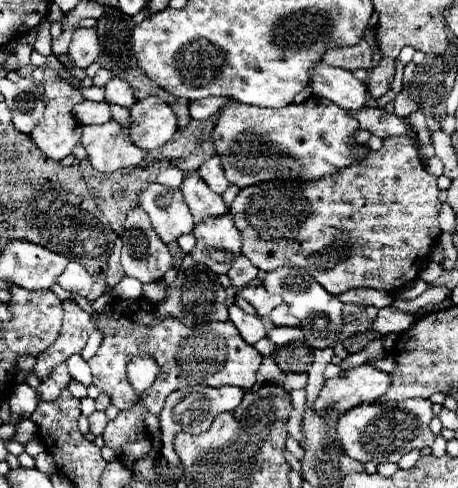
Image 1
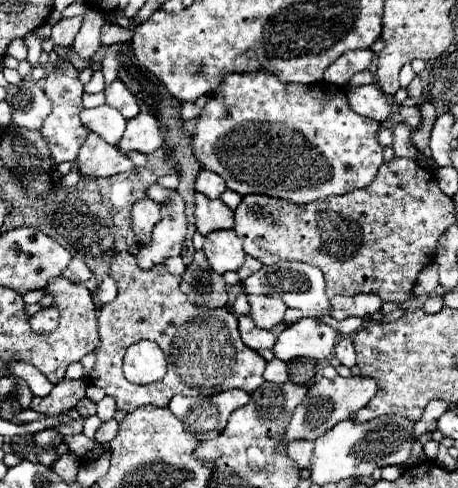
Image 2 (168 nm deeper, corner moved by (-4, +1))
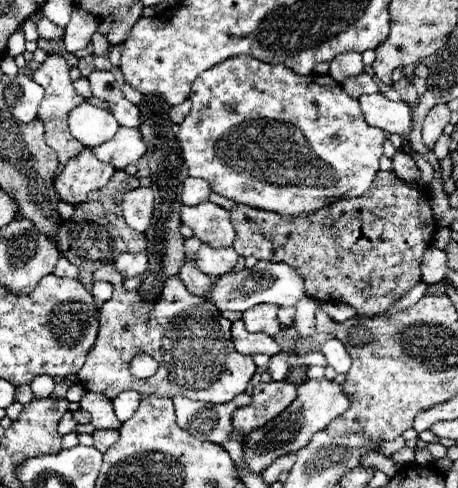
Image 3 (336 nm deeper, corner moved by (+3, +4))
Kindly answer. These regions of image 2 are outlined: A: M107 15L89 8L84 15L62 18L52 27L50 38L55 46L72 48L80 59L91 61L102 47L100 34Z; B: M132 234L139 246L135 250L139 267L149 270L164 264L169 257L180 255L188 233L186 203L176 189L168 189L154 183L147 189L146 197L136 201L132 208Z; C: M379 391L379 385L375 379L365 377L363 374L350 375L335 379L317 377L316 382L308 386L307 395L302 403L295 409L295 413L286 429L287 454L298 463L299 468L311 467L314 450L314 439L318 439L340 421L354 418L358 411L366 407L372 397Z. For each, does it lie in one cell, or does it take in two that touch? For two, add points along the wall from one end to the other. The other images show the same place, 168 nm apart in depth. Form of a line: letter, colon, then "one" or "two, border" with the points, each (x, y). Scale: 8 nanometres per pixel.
A: two, border (84, 15), (80, 28), (72, 40), (72, 47)
B: two, border (146, 197), (148, 196), (159, 205), (160, 219), (152, 229), (150, 241), (139, 247)
C: two, border (313, 440), (295, 438), (287, 445)

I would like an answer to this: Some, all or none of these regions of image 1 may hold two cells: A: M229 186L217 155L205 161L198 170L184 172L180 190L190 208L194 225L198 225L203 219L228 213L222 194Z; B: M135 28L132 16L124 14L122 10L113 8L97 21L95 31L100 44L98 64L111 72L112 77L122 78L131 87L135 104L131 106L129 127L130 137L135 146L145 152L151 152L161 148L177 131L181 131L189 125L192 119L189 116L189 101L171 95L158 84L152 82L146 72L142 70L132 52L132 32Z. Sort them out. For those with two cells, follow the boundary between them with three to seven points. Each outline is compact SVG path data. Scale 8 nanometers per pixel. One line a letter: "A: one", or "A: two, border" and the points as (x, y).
A: two, border (196, 170), (198, 176), (211, 189), (221, 195)
B: two, border (135, 101), (150, 95), (154, 95), (162, 100), (172, 110), (178, 130)

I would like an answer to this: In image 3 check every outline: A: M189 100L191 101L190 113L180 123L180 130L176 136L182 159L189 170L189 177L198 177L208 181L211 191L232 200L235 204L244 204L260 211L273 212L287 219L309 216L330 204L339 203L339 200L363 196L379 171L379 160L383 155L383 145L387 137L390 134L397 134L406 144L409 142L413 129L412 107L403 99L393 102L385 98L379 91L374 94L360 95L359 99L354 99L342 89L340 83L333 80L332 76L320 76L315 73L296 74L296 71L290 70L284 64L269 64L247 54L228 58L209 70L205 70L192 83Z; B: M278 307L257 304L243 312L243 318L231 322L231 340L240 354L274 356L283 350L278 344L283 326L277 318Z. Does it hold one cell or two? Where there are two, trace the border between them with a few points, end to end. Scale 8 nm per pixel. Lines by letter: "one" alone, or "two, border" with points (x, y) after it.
A: two, border (359, 99), (358, 103), (363, 118), (370, 125), (379, 127), (388, 135)
B: two, border (240, 319), (249, 331), (261, 331), (277, 339)

